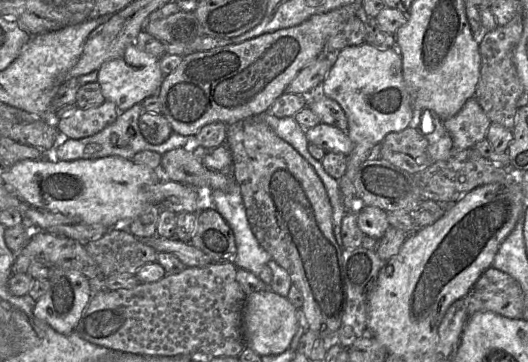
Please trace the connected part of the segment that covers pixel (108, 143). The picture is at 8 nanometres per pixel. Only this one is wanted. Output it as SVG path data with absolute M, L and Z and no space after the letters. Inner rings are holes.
M137 103L128 110L119 111L116 120L98 133L81 139L66 139L56 148L56 159L60 161L73 161L79 159L99 159L106 156L120 156L132 160L134 155L140 151L155 151L162 156L170 150L185 146L188 140L187 136L174 132L161 144L155 145L149 143L139 129L139 118L144 112L146 111L142 104Z

